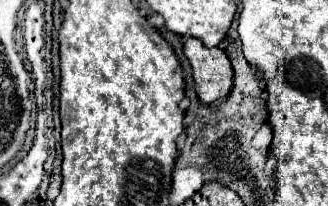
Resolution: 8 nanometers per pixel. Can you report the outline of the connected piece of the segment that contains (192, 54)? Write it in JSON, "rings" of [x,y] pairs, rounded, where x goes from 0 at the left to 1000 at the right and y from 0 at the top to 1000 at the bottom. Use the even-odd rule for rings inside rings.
{"rings":[[[573,184],[561,204],[561,262],[585,320],[591,437],[610,505],[646,505],[701,456],[713,369],[683,243],[628,233],[604,184]]]}

